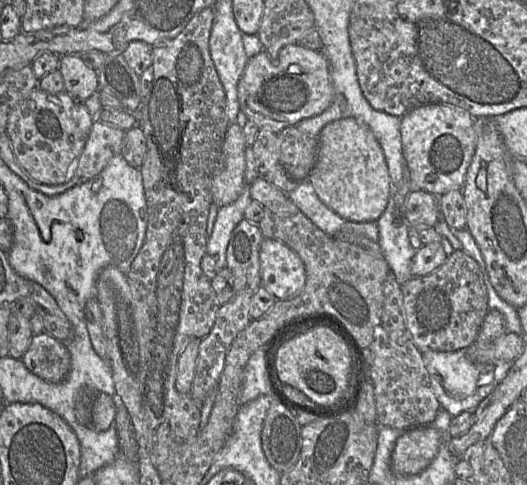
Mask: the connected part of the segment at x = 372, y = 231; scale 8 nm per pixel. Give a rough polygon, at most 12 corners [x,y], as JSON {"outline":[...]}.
{"outline":[[309,180],[287,195],[317,227],[379,241],[377,221],[346,221],[319,199]]}

